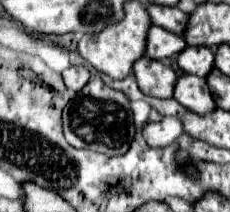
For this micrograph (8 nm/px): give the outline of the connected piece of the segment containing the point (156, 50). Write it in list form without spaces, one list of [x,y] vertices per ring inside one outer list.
[[[150,26],[148,42],[146,42],[146,56],[152,60],[164,60],[172,54],[178,54],[186,48],[186,42],[180,34],[172,34],[164,28]]]

